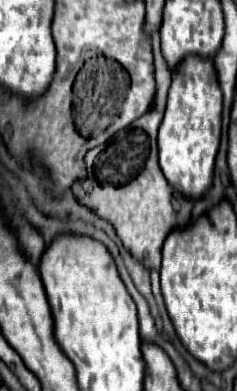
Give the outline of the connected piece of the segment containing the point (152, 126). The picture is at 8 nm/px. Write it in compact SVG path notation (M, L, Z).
M158 31L152 36L151 40L156 80L155 105L143 117L139 117L135 123L131 123L131 127L127 129L127 135L129 133L133 133L133 135L137 133L139 135L143 131L145 137L149 137L149 155L145 159L143 169L129 183L117 183L117 185L103 185L95 177L85 177L85 181L75 181L73 193L75 193L77 199L81 199L83 205L95 209L95 213L99 217L103 217L103 219L113 223L119 239L133 253L133 257L143 261L147 269L159 269L161 267L163 241L165 241L167 233L175 225L187 225L189 223L193 201L189 197L185 197L185 195L179 195L179 191L175 191L175 187L171 187L167 183L167 179L165 179L165 175L163 175L158 163L158 129L167 103L168 90L171 85L171 73L167 63L163 61L163 55L161 55L160 34Z

